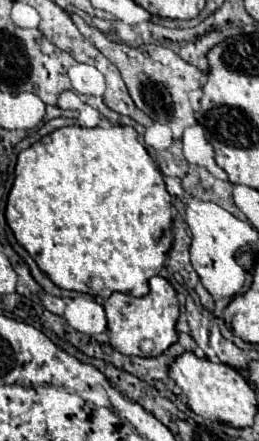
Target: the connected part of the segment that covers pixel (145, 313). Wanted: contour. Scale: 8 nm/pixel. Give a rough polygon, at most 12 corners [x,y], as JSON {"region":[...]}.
{"region":[[162,276],[142,298],[114,292],[102,306],[110,344],[160,356],[178,340],[174,288]]}

